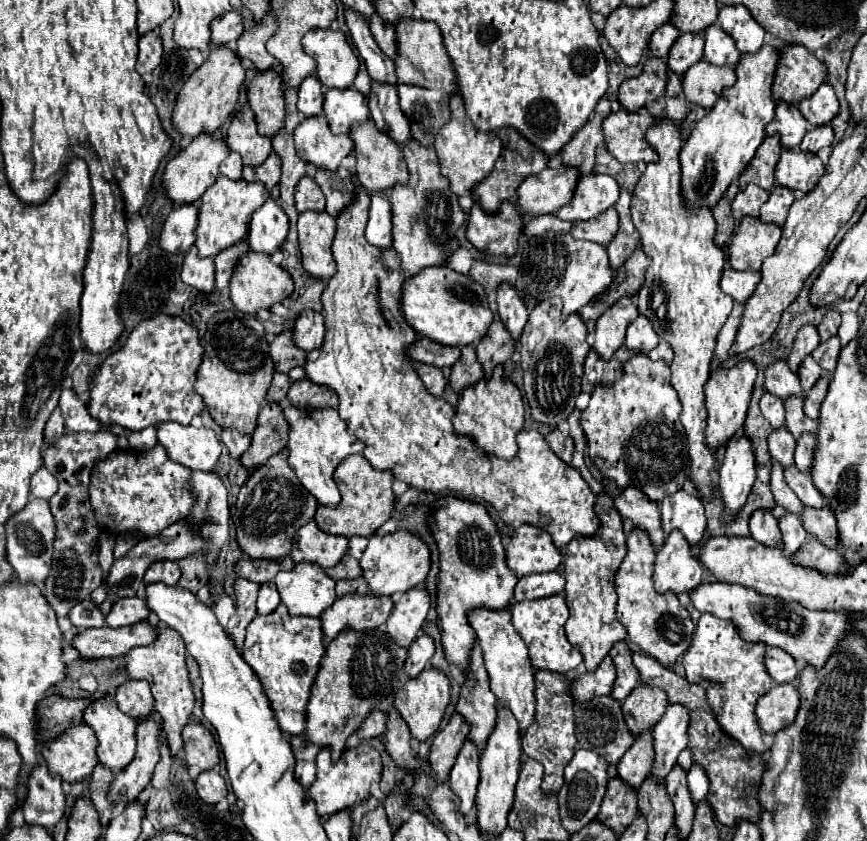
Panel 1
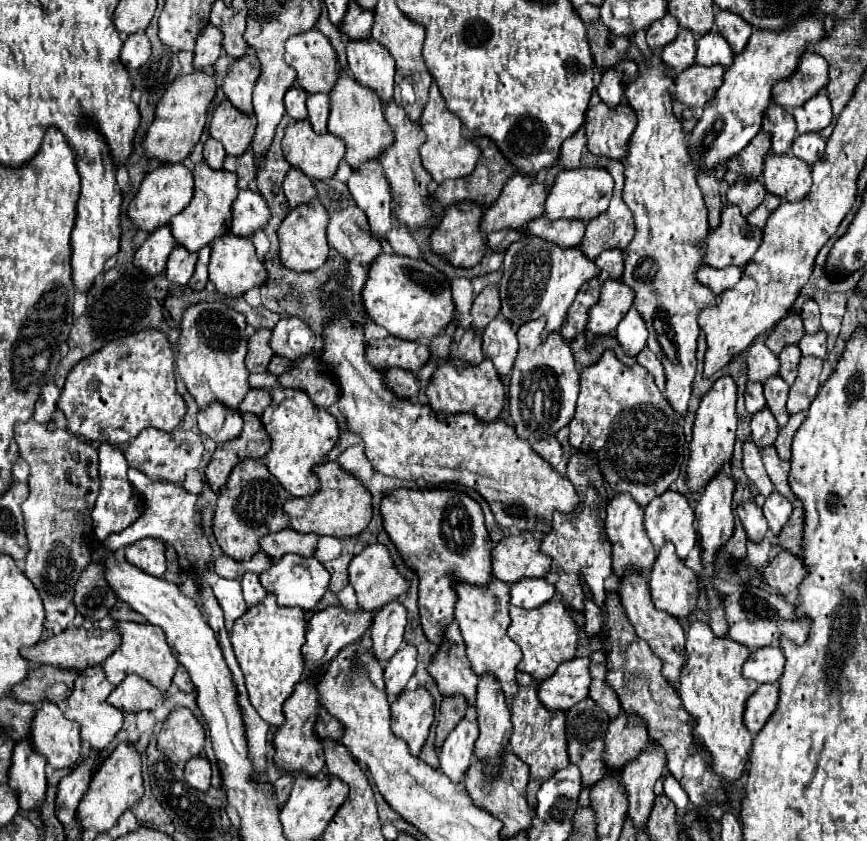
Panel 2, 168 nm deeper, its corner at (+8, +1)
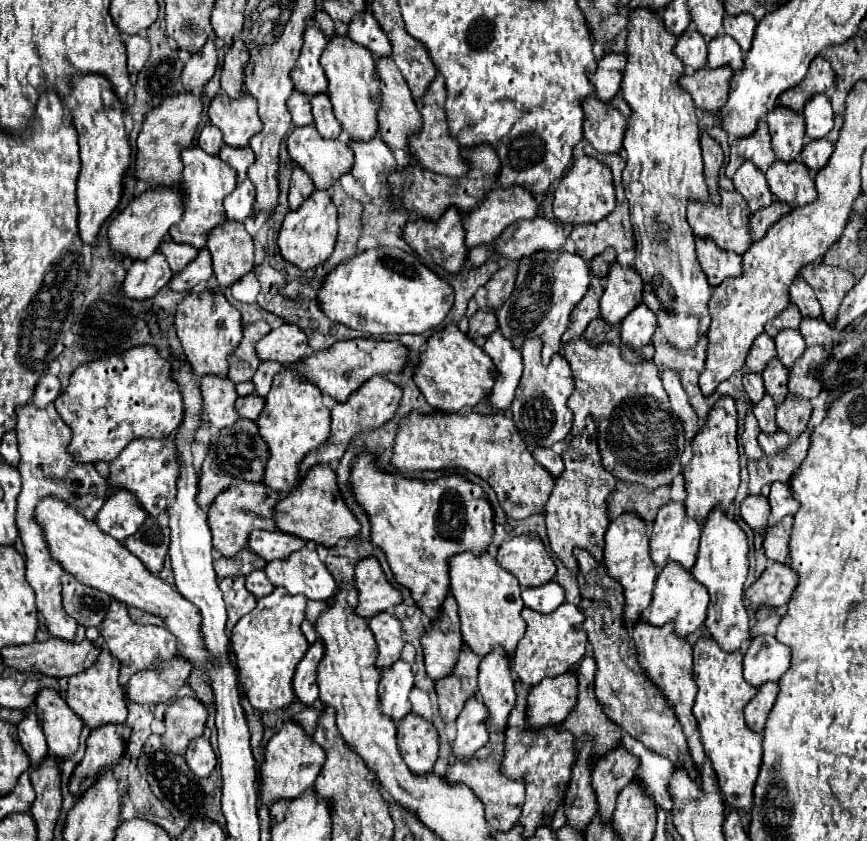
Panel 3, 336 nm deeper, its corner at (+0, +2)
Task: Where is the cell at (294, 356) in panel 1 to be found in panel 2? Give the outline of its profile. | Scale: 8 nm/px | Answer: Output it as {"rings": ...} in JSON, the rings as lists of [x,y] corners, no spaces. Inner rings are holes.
{"rings":[[[259,328],[253,336],[249,336],[249,352],[245,356],[245,366],[249,372],[265,372],[269,360],[273,358],[273,350],[269,348],[271,330]]]}

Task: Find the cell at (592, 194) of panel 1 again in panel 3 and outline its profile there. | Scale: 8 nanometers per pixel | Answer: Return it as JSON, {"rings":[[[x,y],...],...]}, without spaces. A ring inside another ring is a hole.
{"rings":[[[581,157],[575,159],[567,173],[563,175],[559,187],[555,189],[553,213],[565,225],[579,225],[579,223],[597,223],[615,207],[615,187],[611,179],[611,169],[605,167],[595,157]]]}

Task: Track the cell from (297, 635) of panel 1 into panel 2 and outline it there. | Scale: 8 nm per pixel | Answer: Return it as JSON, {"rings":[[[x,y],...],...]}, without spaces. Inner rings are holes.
{"rings":[[[267,594],[261,604],[251,606],[231,630],[231,644],[235,658],[243,670],[249,700],[257,714],[271,726],[285,722],[283,702],[293,694],[295,684],[303,676],[301,646],[305,644],[305,612],[297,606],[285,608],[275,602],[273,594]]]}

